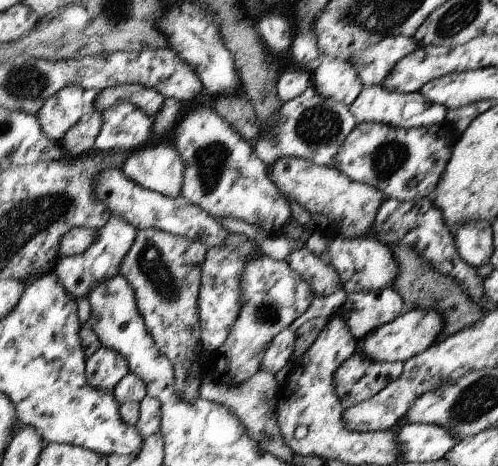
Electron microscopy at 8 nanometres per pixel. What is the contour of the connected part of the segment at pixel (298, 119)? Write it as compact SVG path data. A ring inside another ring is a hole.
M311 87L305 93L283 104L273 124L274 145L263 141L254 146L257 156L268 166L281 157L305 159L316 165L335 167L335 157L347 135L357 126L349 107L342 102L318 95Z

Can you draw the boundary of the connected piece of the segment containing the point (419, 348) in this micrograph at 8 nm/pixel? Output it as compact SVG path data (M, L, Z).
M434 309L403 312L395 320L366 334L362 341L358 341L361 345L357 352L370 361L378 363L394 363L397 361L405 363L412 356L425 352L434 342L438 341L444 323L445 321L441 318L441 314Z

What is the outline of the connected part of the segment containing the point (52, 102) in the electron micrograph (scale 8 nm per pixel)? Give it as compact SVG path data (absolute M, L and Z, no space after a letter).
M67 85L51 95L37 111L35 116L49 140L60 143L64 134L84 115L84 91L78 85Z

